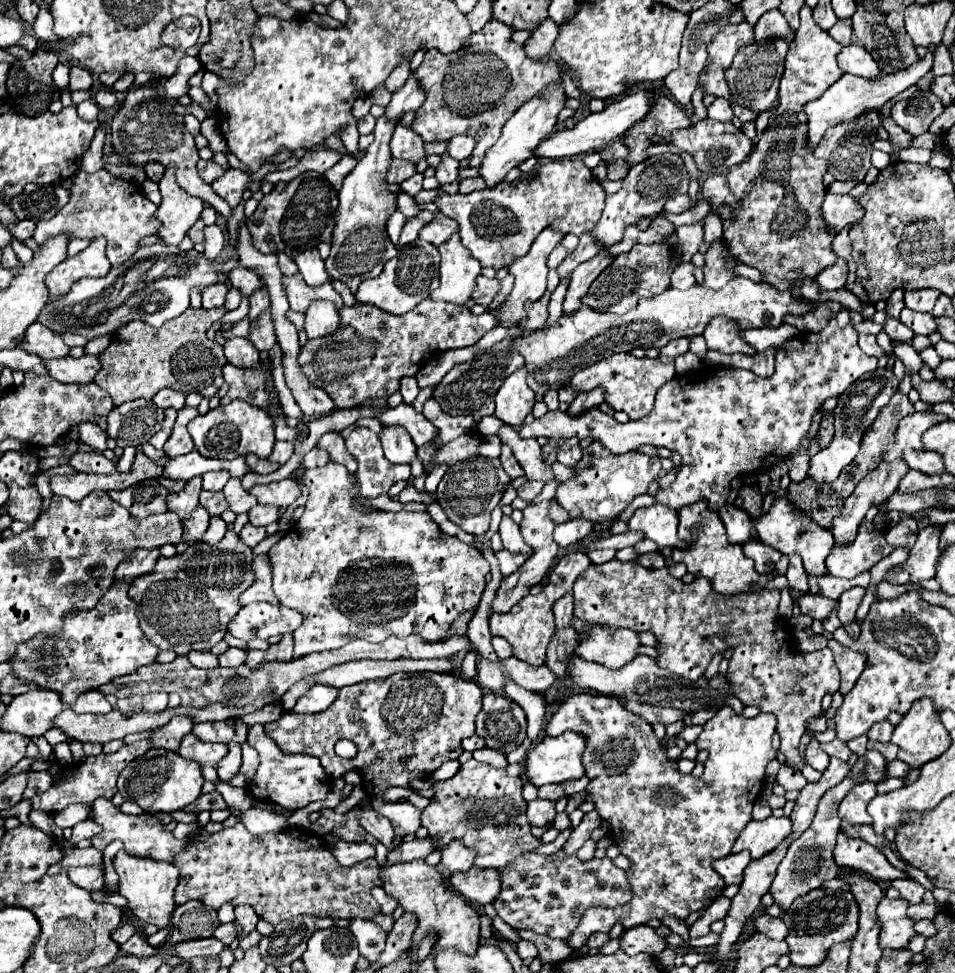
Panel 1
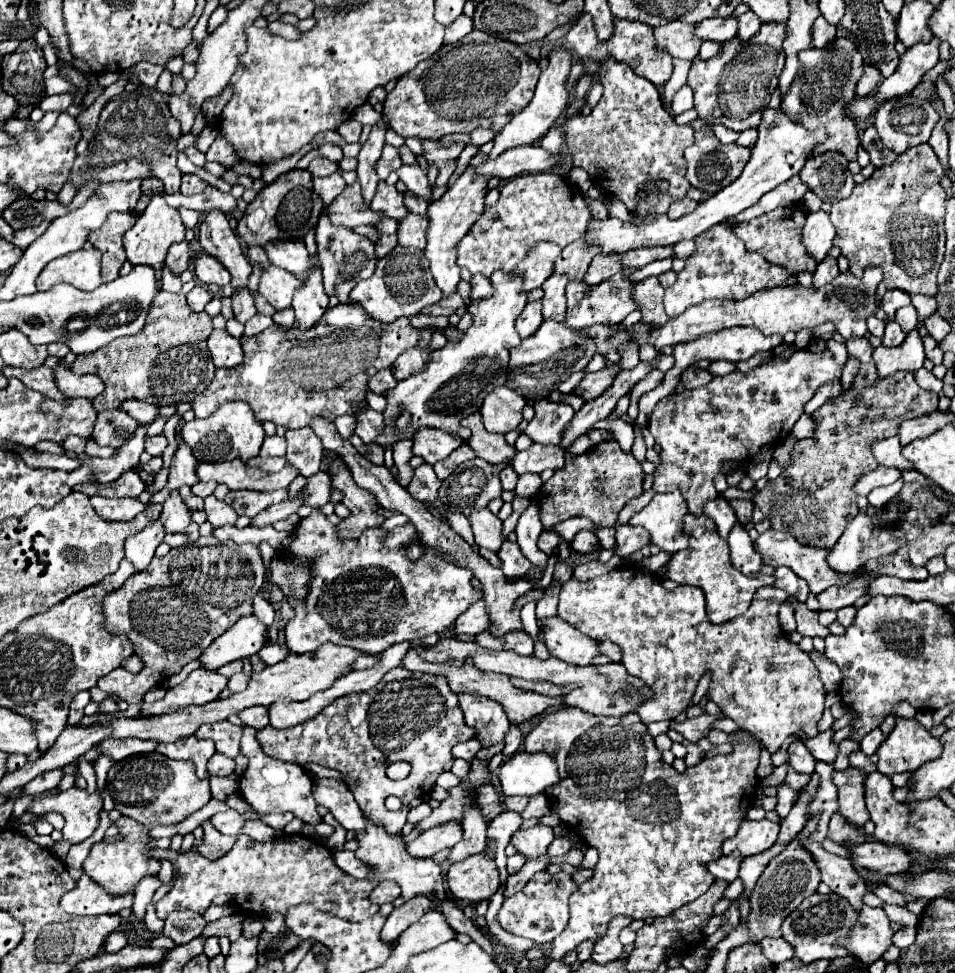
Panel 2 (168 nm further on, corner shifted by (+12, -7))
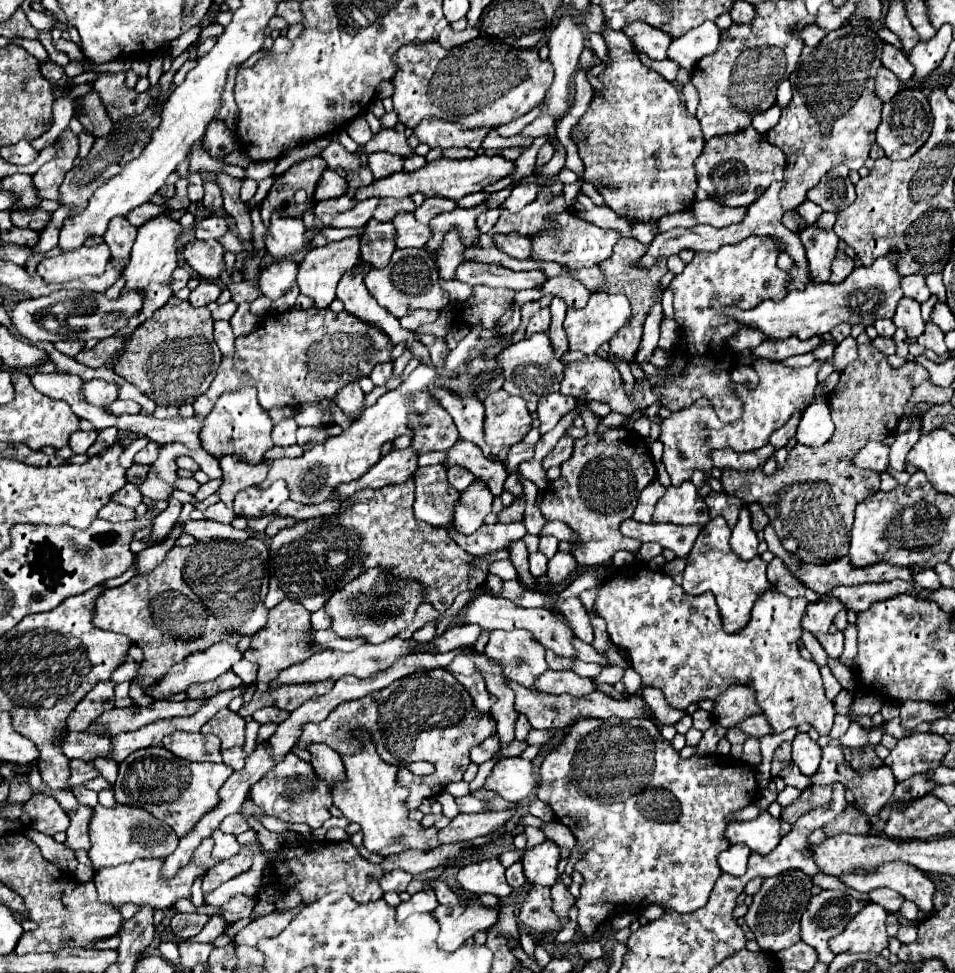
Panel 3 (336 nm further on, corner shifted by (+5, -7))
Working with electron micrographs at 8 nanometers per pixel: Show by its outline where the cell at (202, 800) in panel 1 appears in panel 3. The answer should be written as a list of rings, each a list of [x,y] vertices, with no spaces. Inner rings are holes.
[[[231,814],[231,816],[227,816],[227,818],[223,820],[223,824],[221,824],[219,828],[221,828],[223,832],[227,832],[227,834],[239,836],[241,832],[249,830],[249,824],[243,820],[243,816],[241,816],[241,814]]]

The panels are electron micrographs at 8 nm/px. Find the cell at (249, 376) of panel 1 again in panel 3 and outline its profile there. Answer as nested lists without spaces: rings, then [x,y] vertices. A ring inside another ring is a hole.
[[[289,310],[285,314],[271,314],[255,332],[237,338],[235,347],[235,356],[223,356],[213,384],[193,402],[195,414],[207,416],[223,392],[251,384],[259,390],[259,404],[267,412],[283,406],[299,408],[317,404],[323,424],[331,426],[335,422],[333,414],[325,410],[321,398],[335,404],[335,392],[339,392],[345,382],[359,380],[363,376],[363,366],[377,366],[393,360],[391,340],[379,328],[345,310]]]

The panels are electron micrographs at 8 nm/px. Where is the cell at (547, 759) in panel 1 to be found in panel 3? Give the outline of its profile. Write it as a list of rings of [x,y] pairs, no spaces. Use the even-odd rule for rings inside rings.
[[[501,758],[487,778],[487,788],[509,802],[523,802],[537,790],[533,764],[523,758]]]

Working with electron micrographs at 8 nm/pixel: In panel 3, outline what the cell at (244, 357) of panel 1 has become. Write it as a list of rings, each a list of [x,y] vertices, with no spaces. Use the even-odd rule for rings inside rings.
[[[215,322],[215,342],[223,356],[235,354],[235,334],[229,322]]]

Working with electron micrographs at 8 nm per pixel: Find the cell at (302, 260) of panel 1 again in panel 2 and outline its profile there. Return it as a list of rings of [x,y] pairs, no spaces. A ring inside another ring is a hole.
[[[276,240],[276,242],[266,244],[264,250],[270,264],[280,266],[292,272],[294,276],[304,278],[304,274],[308,274],[308,270],[312,268],[310,254],[302,240]]]

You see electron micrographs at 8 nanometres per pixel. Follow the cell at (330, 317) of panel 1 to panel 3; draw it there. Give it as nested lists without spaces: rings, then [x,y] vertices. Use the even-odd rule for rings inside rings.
[[[359,236],[355,238],[345,238],[341,242],[329,242],[321,248],[313,248],[305,254],[305,258],[299,264],[299,276],[297,276],[297,286],[301,294],[313,298],[313,308],[315,310],[325,310],[329,304],[335,300],[335,286],[339,278],[353,268],[353,264],[359,260]]]

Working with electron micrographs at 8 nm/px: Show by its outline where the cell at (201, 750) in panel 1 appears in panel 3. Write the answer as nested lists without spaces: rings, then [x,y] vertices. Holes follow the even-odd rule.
[[[175,732],[163,738],[163,746],[175,756],[191,762],[221,762],[219,738],[213,734]]]

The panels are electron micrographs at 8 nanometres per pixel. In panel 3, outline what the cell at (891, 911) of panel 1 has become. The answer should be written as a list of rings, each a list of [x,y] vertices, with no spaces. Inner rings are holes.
[[[869,902],[847,924],[847,928],[839,936],[829,940],[829,948],[835,954],[841,954],[841,952],[881,954],[889,944],[885,918],[887,918],[887,910],[875,902]]]

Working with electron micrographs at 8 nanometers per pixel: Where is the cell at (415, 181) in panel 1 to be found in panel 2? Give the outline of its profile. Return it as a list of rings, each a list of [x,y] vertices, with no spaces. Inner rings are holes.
[[[406,192],[404,194],[404,204],[408,208],[408,212],[412,214],[420,214],[420,216],[426,216],[426,208],[428,208],[428,200],[426,198],[420,198],[420,196],[414,196],[412,192]]]

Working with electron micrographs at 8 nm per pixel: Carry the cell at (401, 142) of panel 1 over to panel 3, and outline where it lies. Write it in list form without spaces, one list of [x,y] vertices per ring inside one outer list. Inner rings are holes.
[[[375,152],[375,154],[369,154],[367,160],[369,160],[369,168],[371,168],[375,180],[387,178],[387,176],[403,170],[403,158],[397,156],[397,154]]]

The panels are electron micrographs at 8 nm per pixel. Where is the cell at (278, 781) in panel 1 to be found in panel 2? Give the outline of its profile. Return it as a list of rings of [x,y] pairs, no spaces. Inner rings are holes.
[[[244,728],[242,742],[240,742],[242,754],[250,760],[248,770],[240,776],[240,796],[258,812],[258,814],[276,814],[276,812],[292,812],[306,824],[320,824],[322,816],[316,812],[316,800],[312,796],[312,776],[298,764],[284,762],[270,758],[262,752],[260,742],[256,740],[256,730],[254,728]]]

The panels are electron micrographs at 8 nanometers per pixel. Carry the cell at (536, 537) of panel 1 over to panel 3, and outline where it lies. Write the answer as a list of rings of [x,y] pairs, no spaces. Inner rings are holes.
[[[457,624],[453,628],[449,628],[441,638],[433,638],[431,644],[435,646],[435,652],[451,652],[457,650],[457,648],[473,648],[479,634],[481,634],[483,628],[479,628],[477,624]]]

